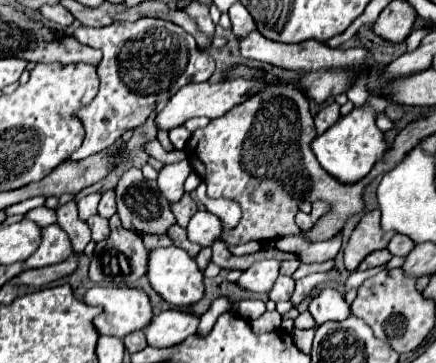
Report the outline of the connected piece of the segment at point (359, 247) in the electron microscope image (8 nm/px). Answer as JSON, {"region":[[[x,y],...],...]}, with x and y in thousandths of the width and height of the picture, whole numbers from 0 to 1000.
{"region":[[[869,579],[842,584],[819,628],[810,634],[796,678],[791,678],[791,744],[819,744],[823,722],[860,689],[878,689],[888,667],[901,656],[901,639],[878,639],[869,623]]]}

